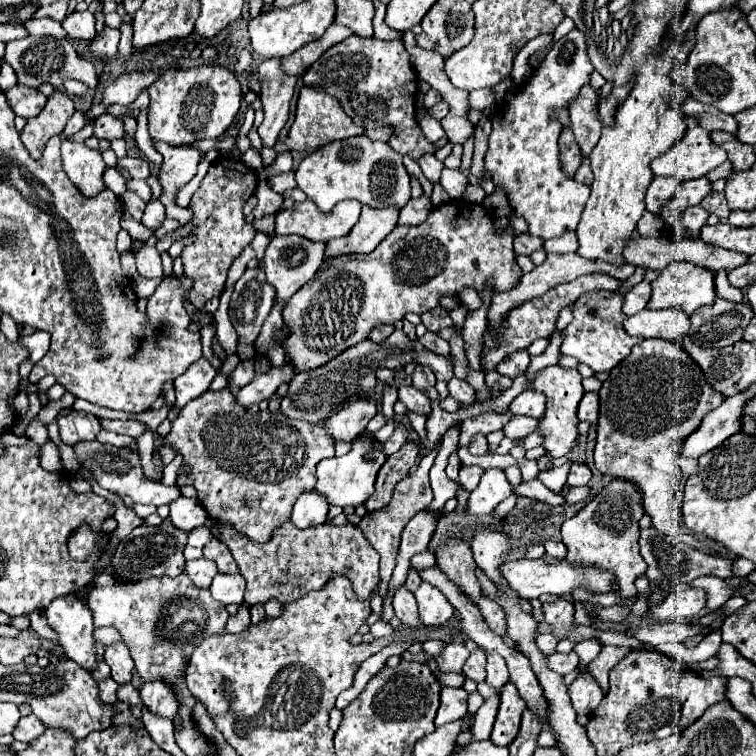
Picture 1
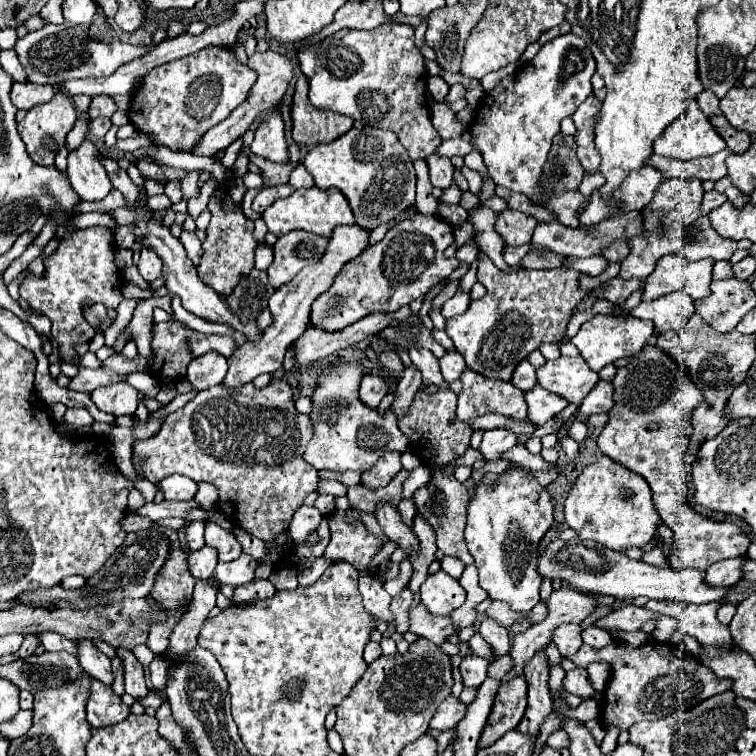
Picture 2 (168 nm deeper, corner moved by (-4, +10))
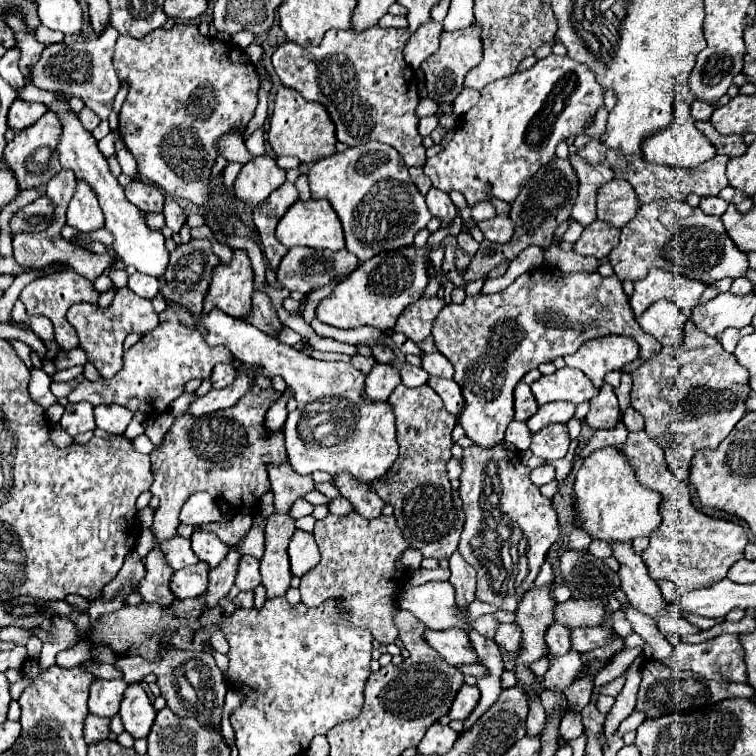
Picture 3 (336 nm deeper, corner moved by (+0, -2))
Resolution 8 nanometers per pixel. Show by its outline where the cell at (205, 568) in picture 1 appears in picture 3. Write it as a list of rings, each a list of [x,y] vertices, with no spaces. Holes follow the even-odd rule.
[[[203,562],[177,570],[171,578],[171,592],[181,600],[201,596],[207,590],[207,572],[209,568]]]

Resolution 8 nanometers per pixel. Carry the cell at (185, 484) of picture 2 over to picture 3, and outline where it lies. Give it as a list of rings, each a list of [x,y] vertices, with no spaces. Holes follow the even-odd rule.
[[[195,492],[185,500],[185,504],[179,512],[179,520],[183,524],[199,526],[205,522],[219,522],[221,512],[215,506],[215,498],[207,496],[207,492]]]

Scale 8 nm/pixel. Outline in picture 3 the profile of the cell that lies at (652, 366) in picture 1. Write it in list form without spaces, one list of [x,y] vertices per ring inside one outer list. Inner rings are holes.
[[[643,430],[629,432],[627,442],[621,446],[627,462],[633,466],[639,484],[661,492],[661,526],[651,534],[651,544],[643,552],[643,560],[647,560],[649,576],[653,580],[669,578],[675,582],[677,592],[683,594],[687,588],[697,588],[703,584],[713,584],[715,580],[725,578],[727,568],[743,558],[743,550],[749,542],[745,530],[727,520],[709,518],[697,512],[691,504],[689,488],[685,482],[677,480],[667,466],[665,452],[651,440]]]

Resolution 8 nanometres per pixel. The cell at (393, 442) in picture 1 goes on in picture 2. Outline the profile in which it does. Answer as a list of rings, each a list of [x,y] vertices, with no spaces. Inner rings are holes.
[[[407,366],[403,370],[403,376],[399,378],[397,382],[397,388],[395,388],[395,402],[393,402],[393,408],[395,408],[395,414],[397,416],[403,416],[415,396],[415,390],[421,386],[421,372],[417,366]]]

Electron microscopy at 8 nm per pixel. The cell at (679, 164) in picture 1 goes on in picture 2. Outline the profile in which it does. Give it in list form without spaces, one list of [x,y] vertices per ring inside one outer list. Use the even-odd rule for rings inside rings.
[[[687,98],[685,112],[669,128],[665,128],[659,140],[655,140],[653,152],[677,160],[693,160],[711,156],[725,146],[725,140],[715,132],[699,104],[693,98]]]

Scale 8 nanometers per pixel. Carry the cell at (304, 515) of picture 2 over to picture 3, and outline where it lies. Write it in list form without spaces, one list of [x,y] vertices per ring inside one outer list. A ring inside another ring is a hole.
[[[295,530],[295,534],[289,540],[287,554],[291,562],[291,572],[295,576],[303,576],[307,570],[319,564],[319,548],[315,544],[315,538],[311,532],[305,530]]]

